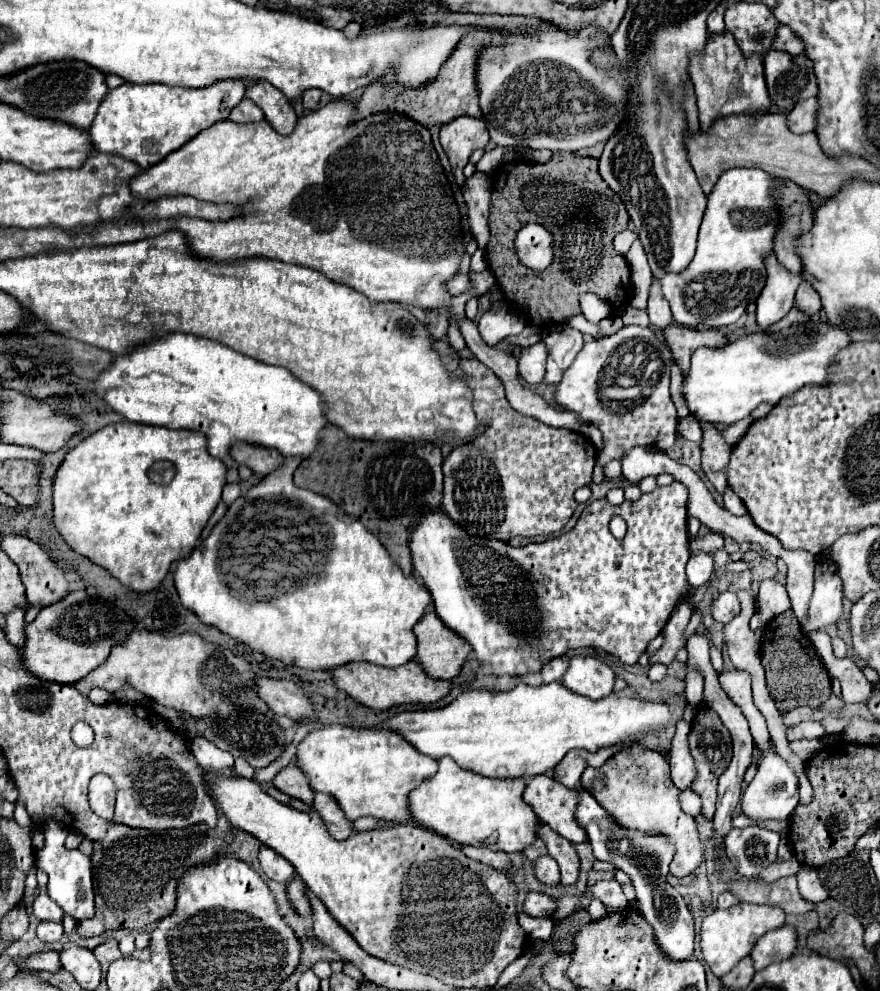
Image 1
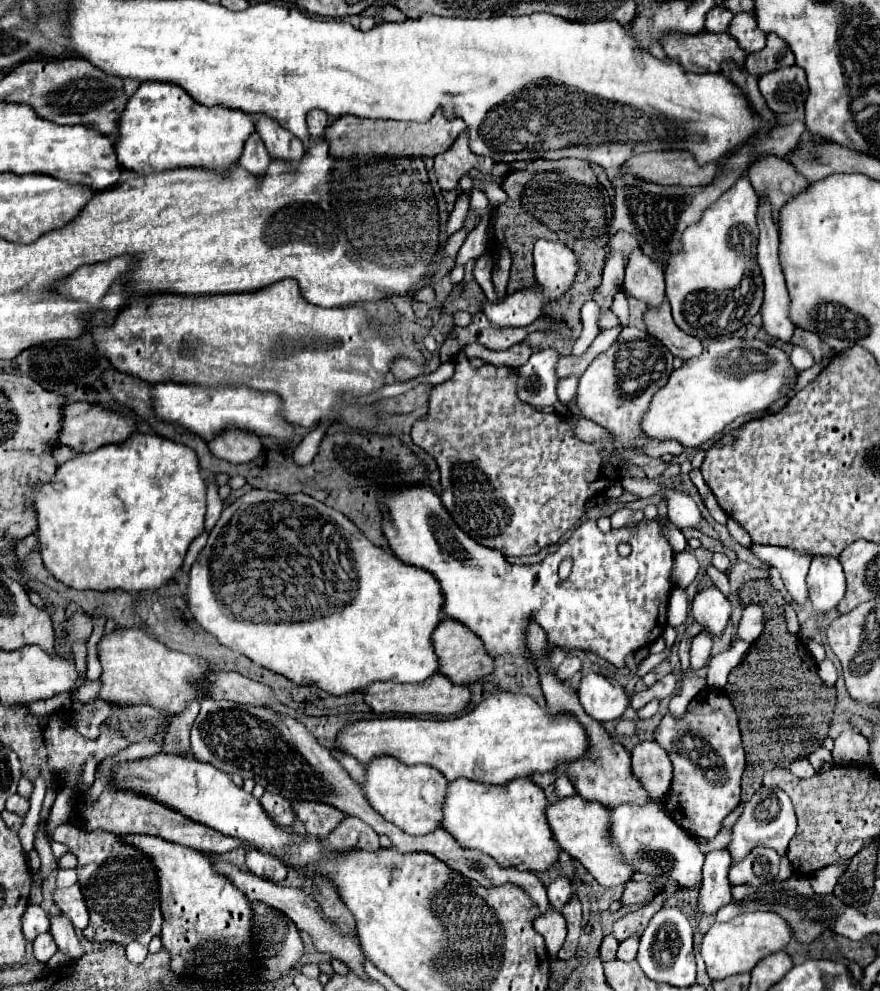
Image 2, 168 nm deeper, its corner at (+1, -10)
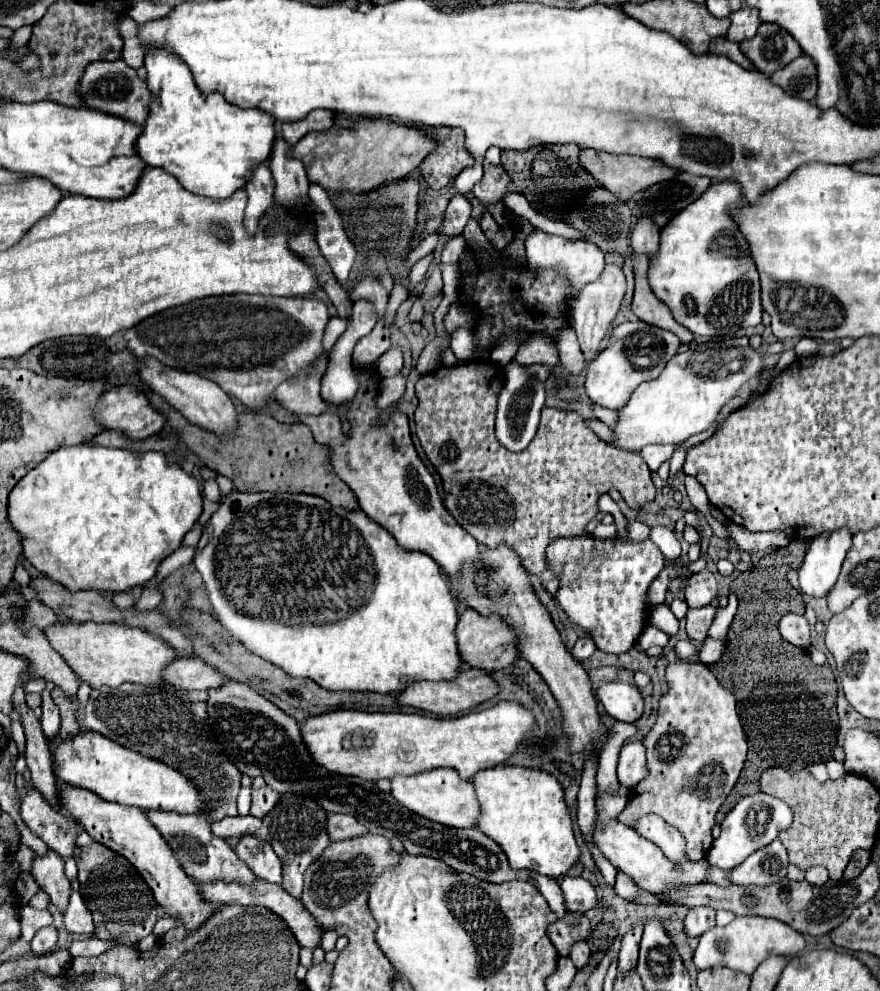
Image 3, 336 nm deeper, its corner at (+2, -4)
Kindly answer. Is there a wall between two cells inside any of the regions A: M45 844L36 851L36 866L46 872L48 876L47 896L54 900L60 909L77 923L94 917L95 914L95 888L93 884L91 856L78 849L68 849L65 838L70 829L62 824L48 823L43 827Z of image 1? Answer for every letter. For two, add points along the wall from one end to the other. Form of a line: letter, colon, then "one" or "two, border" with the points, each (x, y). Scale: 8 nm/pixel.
A: one

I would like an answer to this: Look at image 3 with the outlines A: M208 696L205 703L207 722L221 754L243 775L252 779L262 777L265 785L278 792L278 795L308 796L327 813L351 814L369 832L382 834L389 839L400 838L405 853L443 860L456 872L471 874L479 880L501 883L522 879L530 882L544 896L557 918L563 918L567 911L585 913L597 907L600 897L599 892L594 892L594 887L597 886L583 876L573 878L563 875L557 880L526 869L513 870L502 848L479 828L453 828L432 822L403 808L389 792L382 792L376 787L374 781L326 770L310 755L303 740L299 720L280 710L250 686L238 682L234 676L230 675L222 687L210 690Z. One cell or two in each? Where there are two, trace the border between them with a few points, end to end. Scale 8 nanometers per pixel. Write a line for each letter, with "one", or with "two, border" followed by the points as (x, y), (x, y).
A: two, border (558, 880), (557, 884), (561, 891), (564, 907), (567, 910)

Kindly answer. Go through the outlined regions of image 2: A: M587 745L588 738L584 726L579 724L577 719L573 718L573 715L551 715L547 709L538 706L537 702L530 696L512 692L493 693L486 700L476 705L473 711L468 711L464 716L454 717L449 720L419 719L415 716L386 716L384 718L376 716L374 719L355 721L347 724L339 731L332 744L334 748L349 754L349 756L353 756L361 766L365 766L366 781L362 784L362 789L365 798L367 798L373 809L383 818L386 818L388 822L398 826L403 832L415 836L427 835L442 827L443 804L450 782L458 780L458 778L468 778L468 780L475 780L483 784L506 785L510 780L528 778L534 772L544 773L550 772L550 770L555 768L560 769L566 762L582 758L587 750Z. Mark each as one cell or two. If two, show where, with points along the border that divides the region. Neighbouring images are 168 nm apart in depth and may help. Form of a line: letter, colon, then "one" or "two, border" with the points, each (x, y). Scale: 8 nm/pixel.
A: two, border (365, 767), (375, 757), (390, 755), (409, 765), (425, 764), (435, 767), (449, 783)

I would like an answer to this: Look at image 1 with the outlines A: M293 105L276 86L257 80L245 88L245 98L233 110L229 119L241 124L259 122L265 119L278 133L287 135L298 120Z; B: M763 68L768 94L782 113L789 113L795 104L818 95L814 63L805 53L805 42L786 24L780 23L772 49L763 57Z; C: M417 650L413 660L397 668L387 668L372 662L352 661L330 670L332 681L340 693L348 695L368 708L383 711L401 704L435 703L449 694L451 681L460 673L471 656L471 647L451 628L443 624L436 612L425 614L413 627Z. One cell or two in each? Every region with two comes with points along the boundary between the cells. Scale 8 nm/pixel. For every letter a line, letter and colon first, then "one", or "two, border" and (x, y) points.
A: two, border (245, 98), (251, 99), (261, 109), (265, 118)
B: two, border (772, 49), (785, 50), (792, 55), (804, 53)
C: two, border (412, 660), (416, 661), (430, 677), (450, 681)

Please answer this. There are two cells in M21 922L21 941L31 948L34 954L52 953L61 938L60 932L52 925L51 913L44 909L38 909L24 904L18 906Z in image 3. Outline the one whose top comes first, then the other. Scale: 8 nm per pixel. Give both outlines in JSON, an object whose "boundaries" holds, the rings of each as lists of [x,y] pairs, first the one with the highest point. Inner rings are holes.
{"boundaries":[[[[30,903],[18,906],[18,911],[20,912],[19,919],[21,922],[20,940],[26,945],[32,941],[32,938],[34,938],[38,930],[45,926],[51,926],[53,923],[53,918],[48,910],[30,906]]],[[[53,925],[45,926],[36,932],[27,946],[34,954],[49,954],[55,950],[54,947],[57,945],[57,940],[61,938],[60,936],[60,932]]]]}

